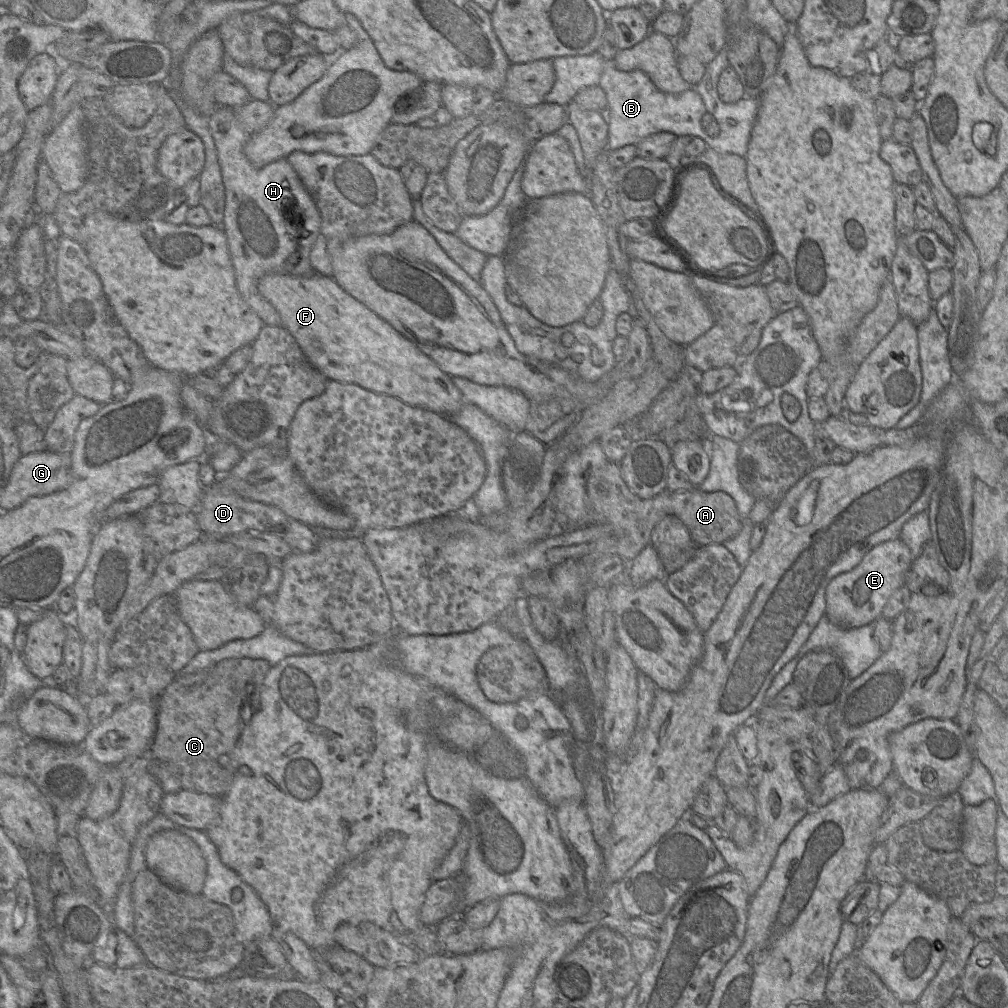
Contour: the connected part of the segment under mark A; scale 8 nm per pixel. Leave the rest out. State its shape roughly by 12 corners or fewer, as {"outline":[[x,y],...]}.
{"outline":[[612,461],[586,482],[587,525],[612,525],[579,558],[633,560],[668,515],[695,546],[735,537],[727,493],[666,489],[643,499]]}

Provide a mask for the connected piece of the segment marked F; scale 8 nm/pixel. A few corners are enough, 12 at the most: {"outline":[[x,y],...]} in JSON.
{"outline":[[333,278],[257,289],[310,364],[446,417],[450,375]]}

